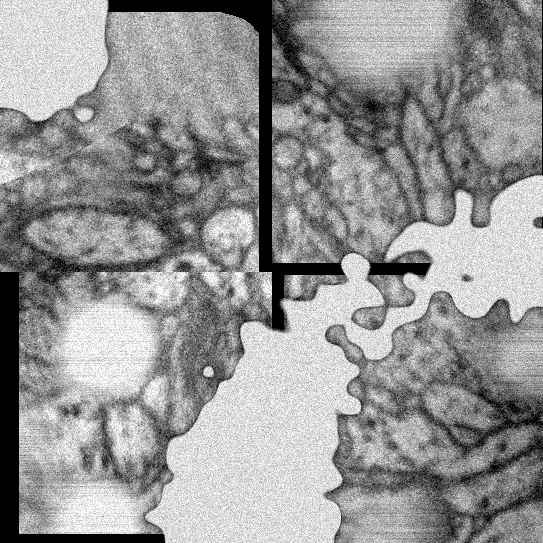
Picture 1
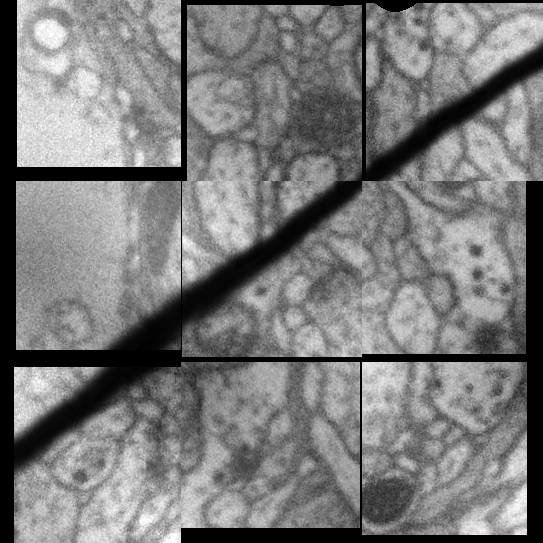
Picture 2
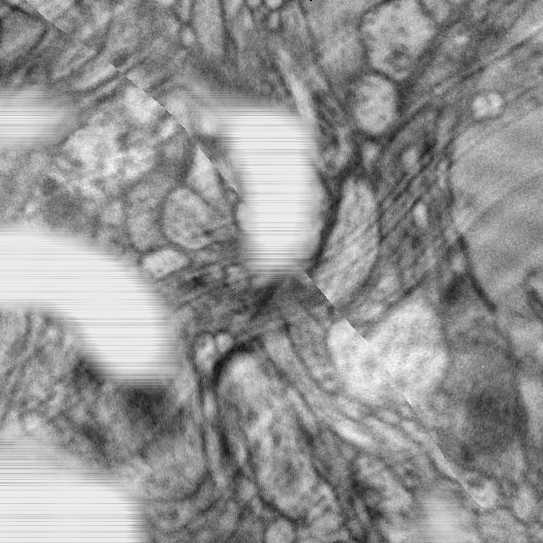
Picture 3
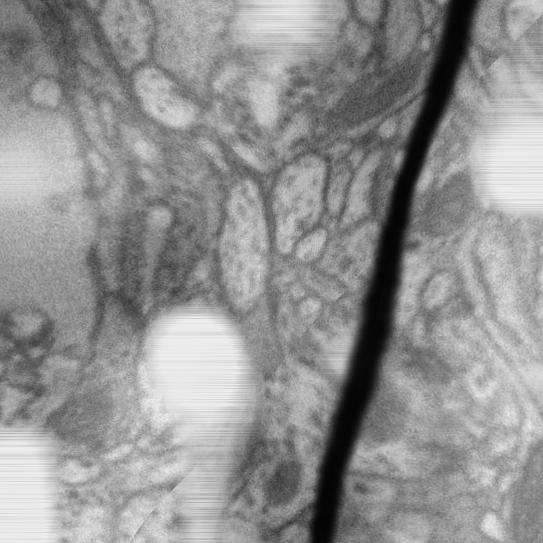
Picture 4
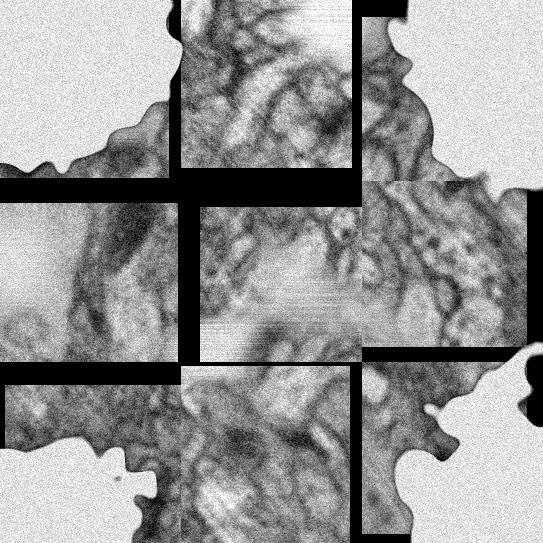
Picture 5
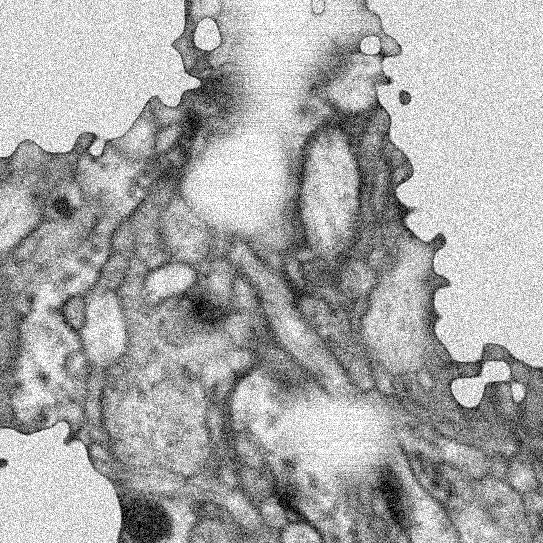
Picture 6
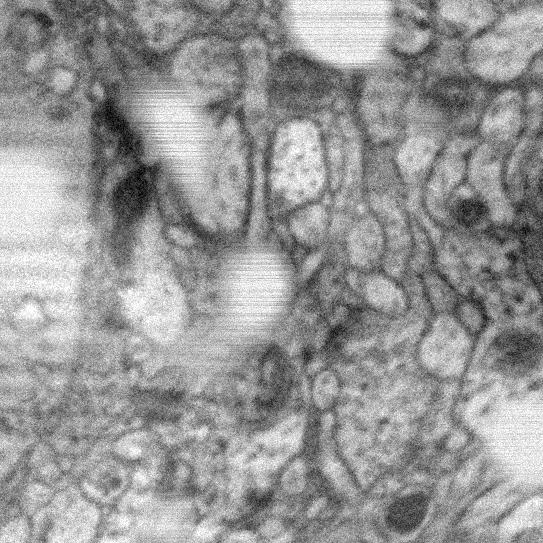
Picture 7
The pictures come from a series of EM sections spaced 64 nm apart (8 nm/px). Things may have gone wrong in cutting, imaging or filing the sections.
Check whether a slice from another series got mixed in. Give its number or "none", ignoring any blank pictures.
none

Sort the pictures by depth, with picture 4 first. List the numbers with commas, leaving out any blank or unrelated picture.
4, 3, 1, 6, 5, 2, 7

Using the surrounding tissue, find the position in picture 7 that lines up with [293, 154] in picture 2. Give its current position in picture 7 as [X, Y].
[275, 122]

